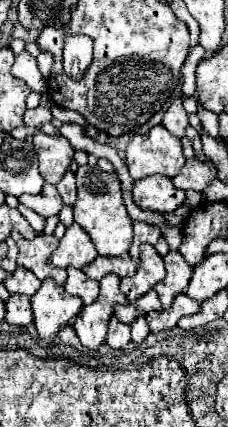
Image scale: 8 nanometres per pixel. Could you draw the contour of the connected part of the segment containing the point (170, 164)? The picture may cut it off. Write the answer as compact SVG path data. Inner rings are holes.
M154 126L148 136L134 136L126 148L126 166L132 180L142 180L152 174L174 178L184 162L180 140L166 132L164 126Z

